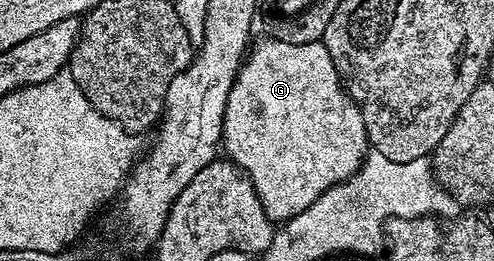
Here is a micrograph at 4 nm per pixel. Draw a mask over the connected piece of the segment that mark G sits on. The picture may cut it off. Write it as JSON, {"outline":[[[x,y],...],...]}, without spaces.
{"outline":[[[260,38],[248,50],[233,89],[229,89],[229,101],[225,101],[221,147],[226,158],[249,177],[265,213],[273,221],[286,221],[309,209],[321,193],[354,175],[364,161],[367,146],[359,106],[347,96],[324,43],[287,45]]]}

